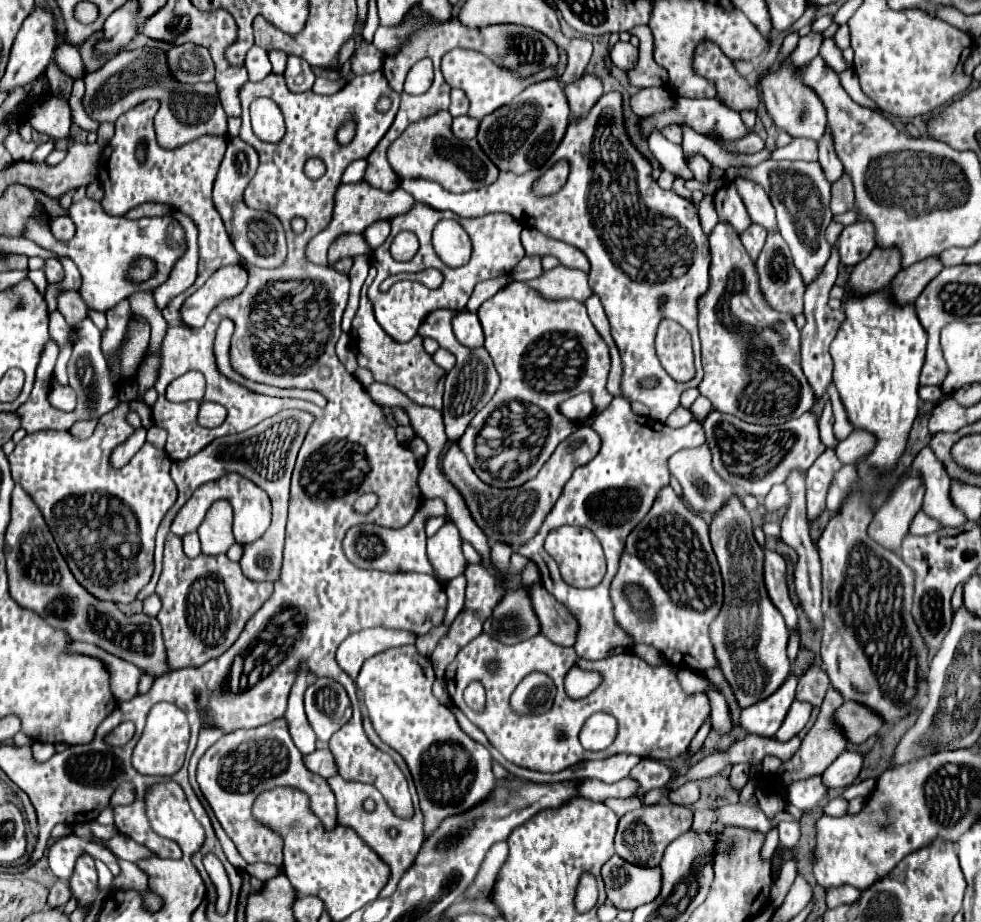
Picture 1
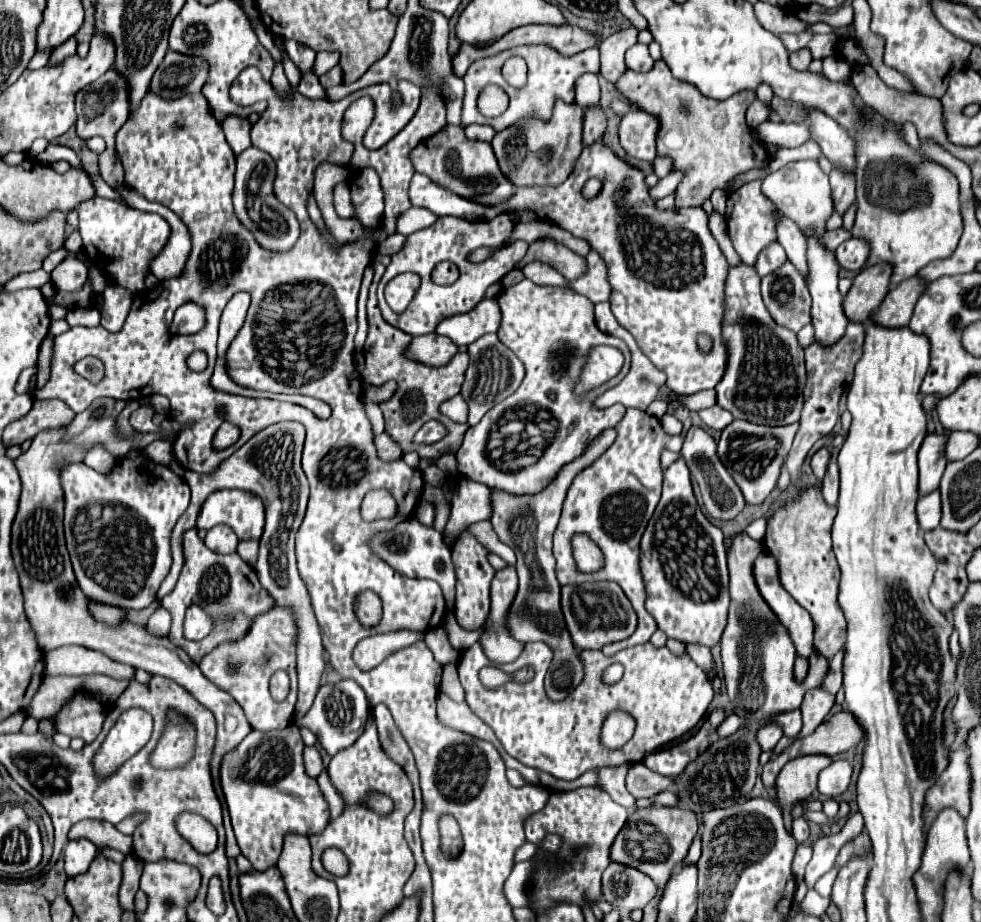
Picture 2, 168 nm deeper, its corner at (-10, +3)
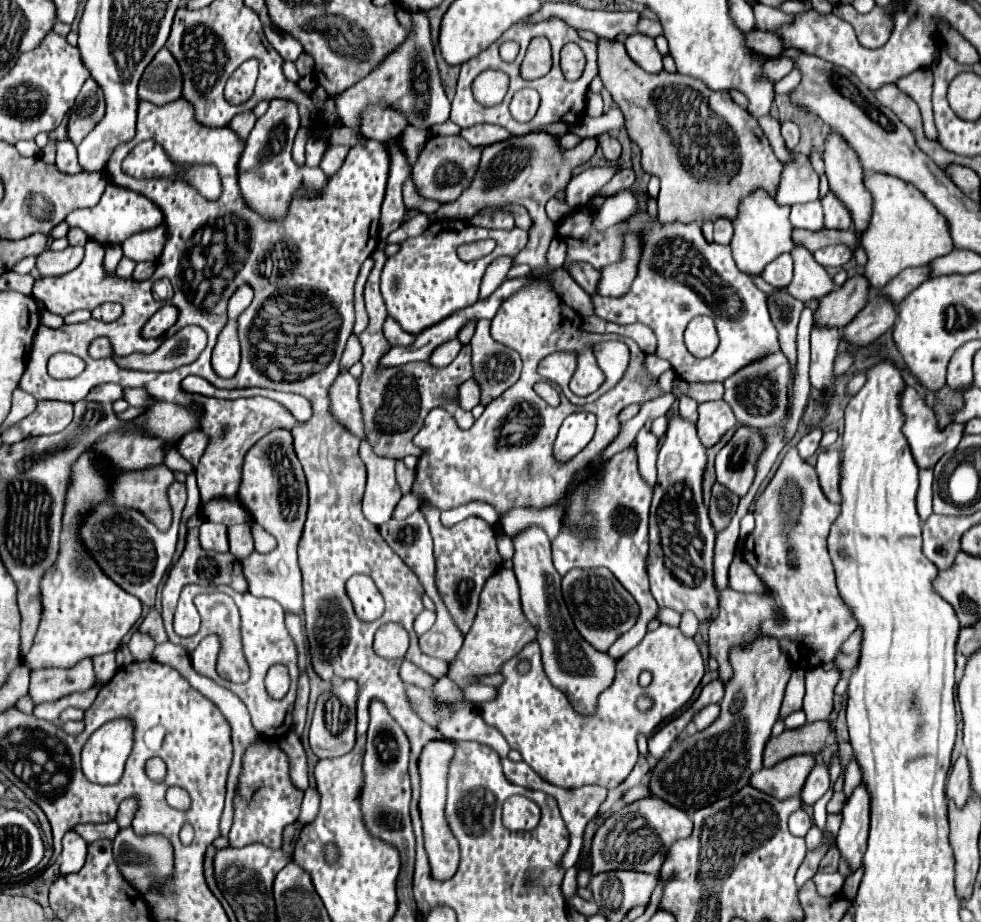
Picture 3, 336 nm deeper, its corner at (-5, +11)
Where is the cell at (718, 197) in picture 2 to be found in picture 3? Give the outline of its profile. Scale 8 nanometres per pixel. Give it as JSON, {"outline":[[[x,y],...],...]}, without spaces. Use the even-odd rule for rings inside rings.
{"outline":[[[717,218],[715,220],[715,242],[721,242],[721,244],[729,244],[733,236],[733,226],[727,218]]]}

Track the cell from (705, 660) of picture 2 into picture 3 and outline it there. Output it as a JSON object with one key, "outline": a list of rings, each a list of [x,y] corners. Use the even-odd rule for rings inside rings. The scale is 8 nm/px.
{"outline":[[[685,612],[685,614],[681,616],[681,626],[679,626],[679,630],[681,630],[685,636],[695,638],[695,634],[697,634],[697,630],[699,630],[699,622],[697,622],[697,618],[695,618],[693,612]]]}

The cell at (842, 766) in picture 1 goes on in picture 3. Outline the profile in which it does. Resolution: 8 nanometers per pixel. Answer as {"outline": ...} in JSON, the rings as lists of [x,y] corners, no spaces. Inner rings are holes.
{"outline":[[[817,764],[809,778],[807,778],[807,786],[803,786],[801,792],[801,800],[807,804],[815,804],[827,790],[831,788],[831,778],[829,778],[829,764]]]}

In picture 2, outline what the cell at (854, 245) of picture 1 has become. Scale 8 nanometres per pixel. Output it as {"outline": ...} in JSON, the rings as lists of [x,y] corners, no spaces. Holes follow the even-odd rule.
{"outline":[[[850,238],[846,240],[844,244],[840,244],[834,252],[840,268],[848,270],[848,272],[856,272],[856,270],[862,270],[864,264],[866,264],[866,258],[868,258],[868,252],[870,248],[866,246],[864,240],[860,238]]]}

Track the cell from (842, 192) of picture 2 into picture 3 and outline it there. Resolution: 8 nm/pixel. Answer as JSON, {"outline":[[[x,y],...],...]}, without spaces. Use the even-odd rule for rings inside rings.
{"outline":[[[827,192],[821,198],[823,210],[825,210],[825,228],[851,228],[851,214],[845,208],[845,204],[841,200],[837,200],[837,196],[833,192]]]}

